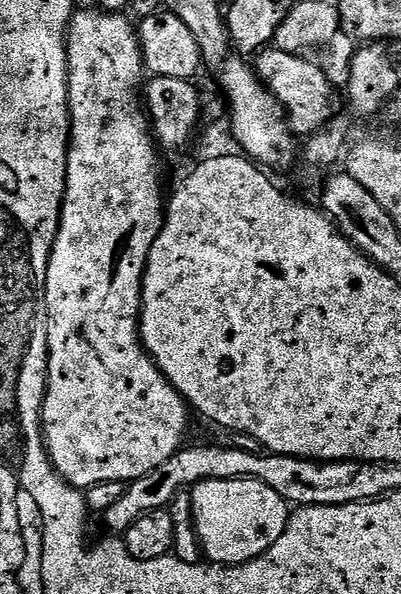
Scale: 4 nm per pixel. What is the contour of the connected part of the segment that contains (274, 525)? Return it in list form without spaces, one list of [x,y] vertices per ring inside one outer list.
[[[207,480],[191,489],[192,497],[192,521],[196,524],[196,533],[200,539],[200,545],[204,547],[204,555],[214,564],[245,564],[254,558],[258,558],[282,534],[288,525],[290,505],[270,486],[266,486],[261,480]]]

